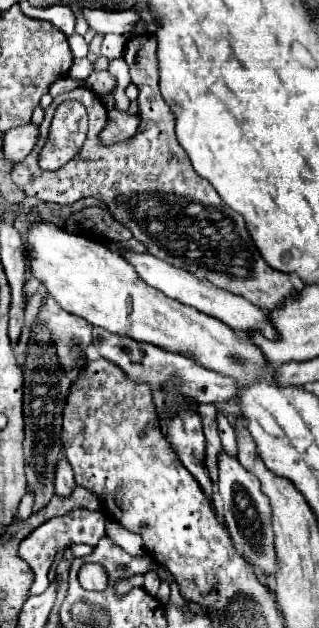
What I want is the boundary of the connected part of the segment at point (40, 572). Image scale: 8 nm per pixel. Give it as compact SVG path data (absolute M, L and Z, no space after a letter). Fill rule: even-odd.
M76 508L64 516L58 516L58 518L52 518L48 522L44 522L38 530L30 532L30 536L26 536L22 542L20 542L20 548L18 548L18 556L31 567L34 573L35 579L29 590L29 596L42 594L46 588L48 588L48 570L54 562L54 556L58 554L58 550L66 550L74 544L90 544L90 546L96 546L99 540L105 535L106 516L102 512L92 512L92 510L86 510L86 508Z

